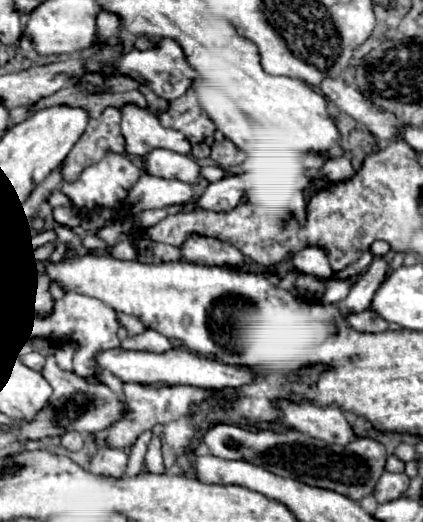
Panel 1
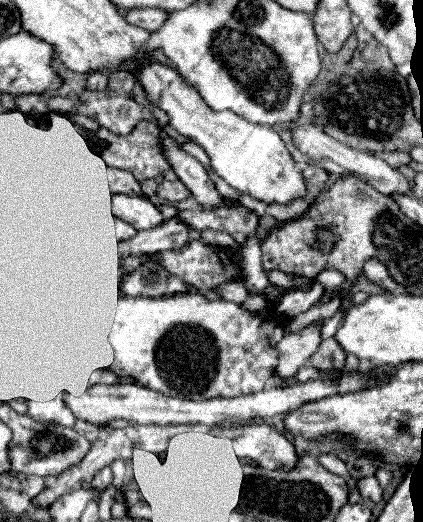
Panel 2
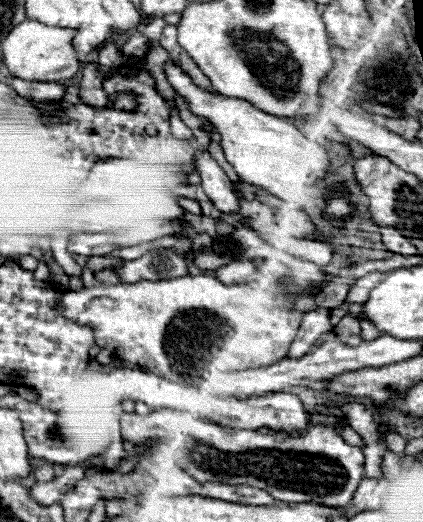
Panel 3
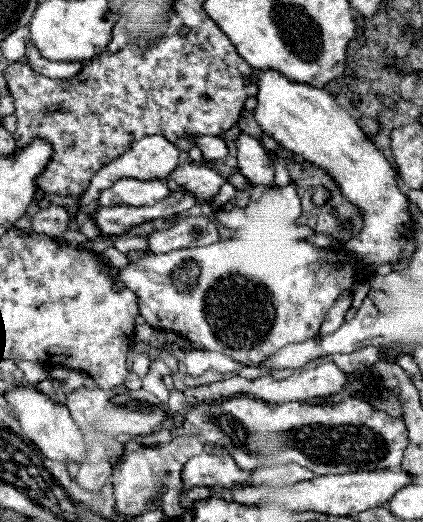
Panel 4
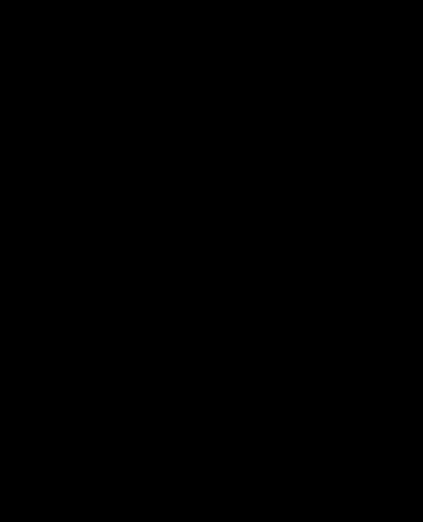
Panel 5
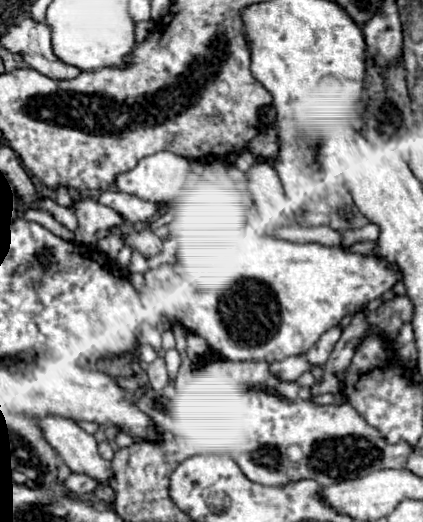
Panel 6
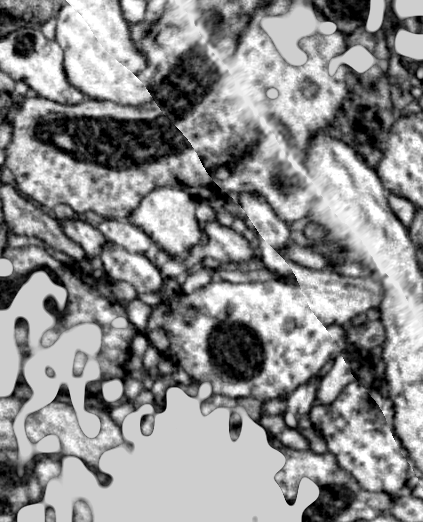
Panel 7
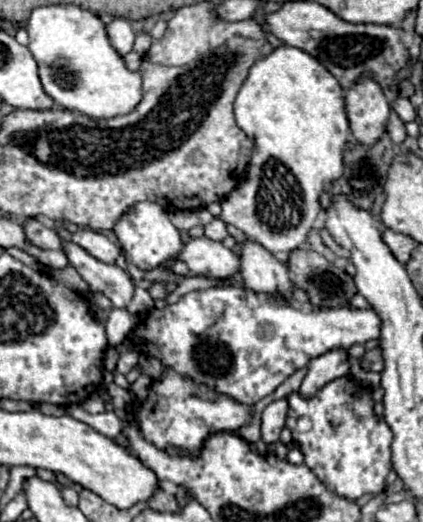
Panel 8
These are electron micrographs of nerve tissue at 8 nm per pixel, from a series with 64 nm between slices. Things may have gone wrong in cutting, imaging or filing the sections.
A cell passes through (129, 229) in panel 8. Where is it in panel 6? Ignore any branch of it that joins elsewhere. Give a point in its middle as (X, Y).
(160, 178)

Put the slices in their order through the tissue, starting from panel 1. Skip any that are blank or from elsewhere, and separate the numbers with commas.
1, 2, 3, 4, 6, 7, 8

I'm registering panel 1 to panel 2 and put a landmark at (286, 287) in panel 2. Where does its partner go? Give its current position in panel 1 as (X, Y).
(334, 253)

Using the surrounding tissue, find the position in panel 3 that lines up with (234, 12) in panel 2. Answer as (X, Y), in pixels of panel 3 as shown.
(242, 0)

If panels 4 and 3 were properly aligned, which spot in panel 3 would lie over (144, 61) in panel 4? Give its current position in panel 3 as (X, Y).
(121, 89)

